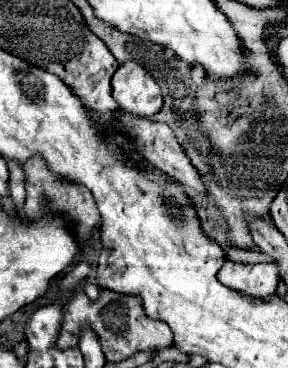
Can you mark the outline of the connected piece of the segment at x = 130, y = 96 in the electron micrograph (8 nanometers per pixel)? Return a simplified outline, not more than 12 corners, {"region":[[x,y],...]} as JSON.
{"region":[[136,61],[116,69],[112,97],[150,119],[162,109],[158,83]]}

